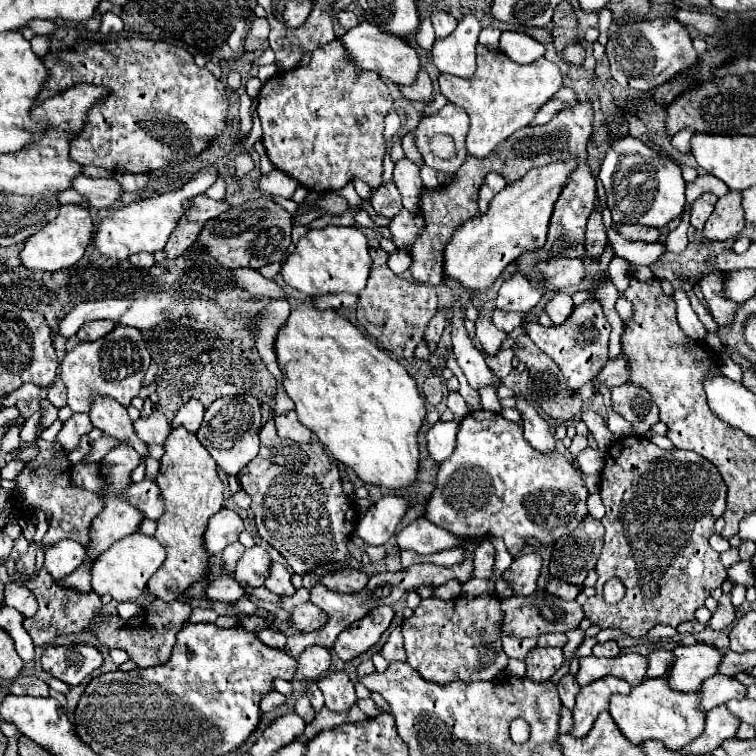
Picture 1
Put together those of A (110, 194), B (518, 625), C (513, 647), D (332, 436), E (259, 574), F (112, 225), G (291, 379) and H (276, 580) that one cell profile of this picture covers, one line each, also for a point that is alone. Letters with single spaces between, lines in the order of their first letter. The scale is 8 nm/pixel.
A
B
C
D G
E
F
H

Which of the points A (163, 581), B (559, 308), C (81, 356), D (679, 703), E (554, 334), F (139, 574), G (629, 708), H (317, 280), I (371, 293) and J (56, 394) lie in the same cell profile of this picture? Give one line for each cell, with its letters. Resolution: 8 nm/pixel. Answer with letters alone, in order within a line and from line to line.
A
B
C
D G
E
F
H
I
J

